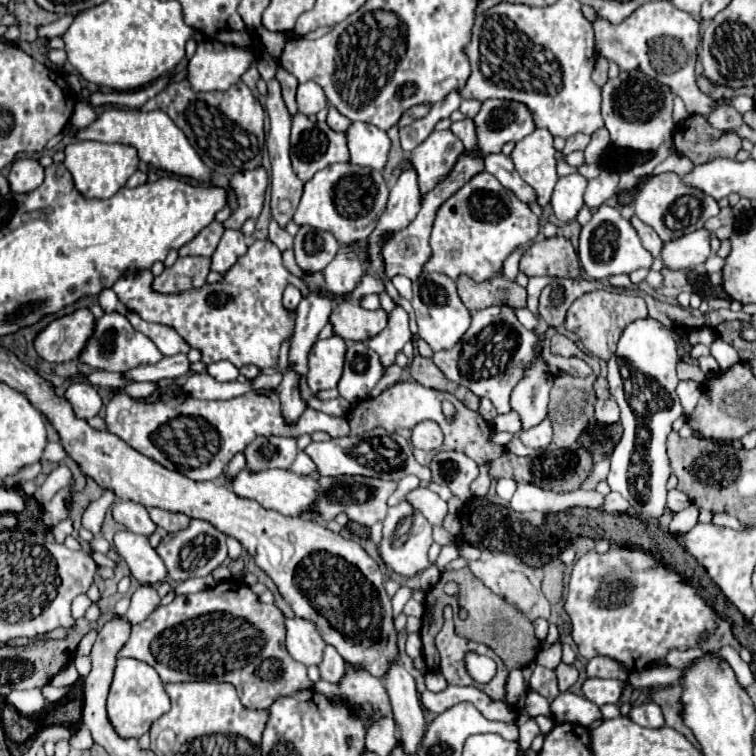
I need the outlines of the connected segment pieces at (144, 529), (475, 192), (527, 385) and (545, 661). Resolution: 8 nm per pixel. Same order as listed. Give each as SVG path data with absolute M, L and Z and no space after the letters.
M115 501L113 505L113 519L121 523L125 529L133 533L141 533L145 537L151 537L157 529L157 525L149 519L147 509L133 501Z
M481 171L439 207L429 241L433 253L425 263L425 271L445 273L453 281L461 275L473 281L487 281L501 271L503 261L513 251L533 243L539 229L539 219L529 205L519 201L491 173Z
M537 357L535 363L525 371L525 379L521 379L511 395L511 407L519 413L523 431L529 431L545 419L551 385L553 375L547 373L547 365L541 357Z
M553 645L549 649L543 649L539 651L535 663L547 667L547 669L555 670L555 667L561 663L561 645Z

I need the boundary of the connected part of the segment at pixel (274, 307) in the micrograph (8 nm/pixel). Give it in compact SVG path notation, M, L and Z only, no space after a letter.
M255 241L245 255L241 255L237 259L237 263L223 275L223 281L211 285L203 285L201 289L191 289L187 293L179 293L179 295L157 295L151 289L151 281L153 281L153 273L147 271L125 271L113 285L113 291L117 293L119 301L127 305L127 309L135 311L141 315L141 319L145 321L153 321L153 323L163 323L173 327L191 347L199 349L203 355L203 363L211 365L217 361L231 361L237 369L243 365L257 365L261 369L269 369L277 363L277 355L279 355L279 347L283 343L283 339L287 339L293 333L293 325L295 325L295 315L289 315L283 309L281 297L285 287L289 285L289 281L299 289L299 291L307 291L303 289L303 281L293 281L293 277L289 275L289 271L283 265L281 259L281 251L277 245L273 245L271 241Z

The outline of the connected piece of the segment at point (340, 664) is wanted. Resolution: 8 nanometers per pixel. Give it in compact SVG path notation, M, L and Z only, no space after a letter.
M327 645L323 649L323 659L319 663L319 671L321 671L321 679L329 681L329 683L337 683L345 671L345 661L343 657L335 651L335 647Z

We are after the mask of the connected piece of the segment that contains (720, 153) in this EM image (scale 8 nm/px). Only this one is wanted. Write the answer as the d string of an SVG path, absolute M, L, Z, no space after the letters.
M691 115L677 125L673 143L677 153L687 155L695 165L711 159L735 159L741 149L741 139L729 131L717 131L703 115Z

